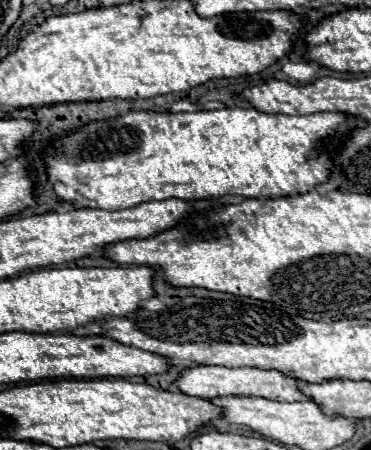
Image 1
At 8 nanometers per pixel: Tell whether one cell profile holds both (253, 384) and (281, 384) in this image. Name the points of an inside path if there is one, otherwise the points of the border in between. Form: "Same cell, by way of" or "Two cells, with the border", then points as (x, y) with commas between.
Same cell, by way of (267, 378)

